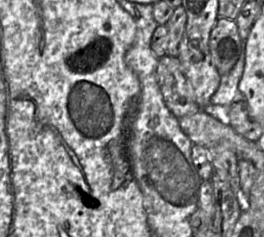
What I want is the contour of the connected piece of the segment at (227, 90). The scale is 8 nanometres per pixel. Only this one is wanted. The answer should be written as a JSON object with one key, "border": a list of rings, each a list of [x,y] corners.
{"border":[[[242,41],[239,58],[232,70],[221,76],[220,84],[216,92],[211,97],[212,105],[230,107],[231,105],[245,101],[244,95],[239,91],[238,84],[242,77],[245,65],[245,43]]]}

